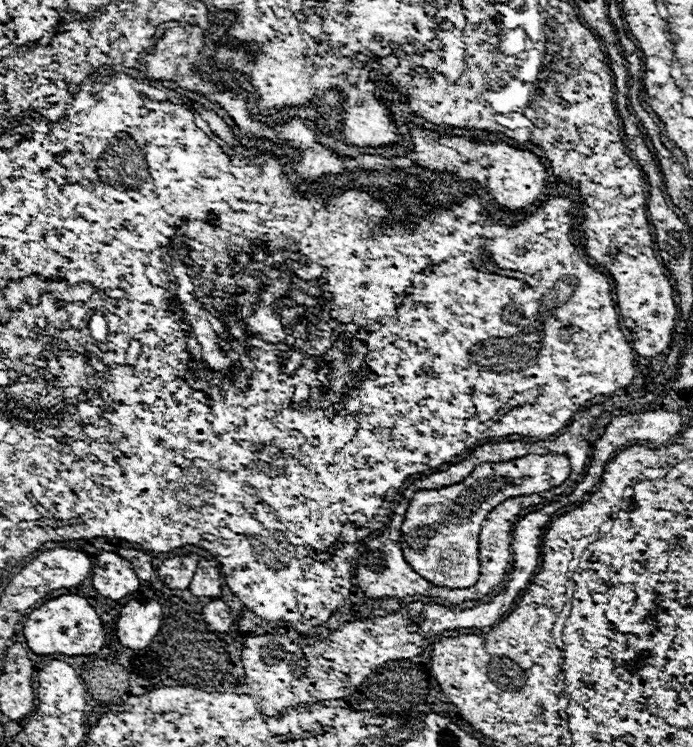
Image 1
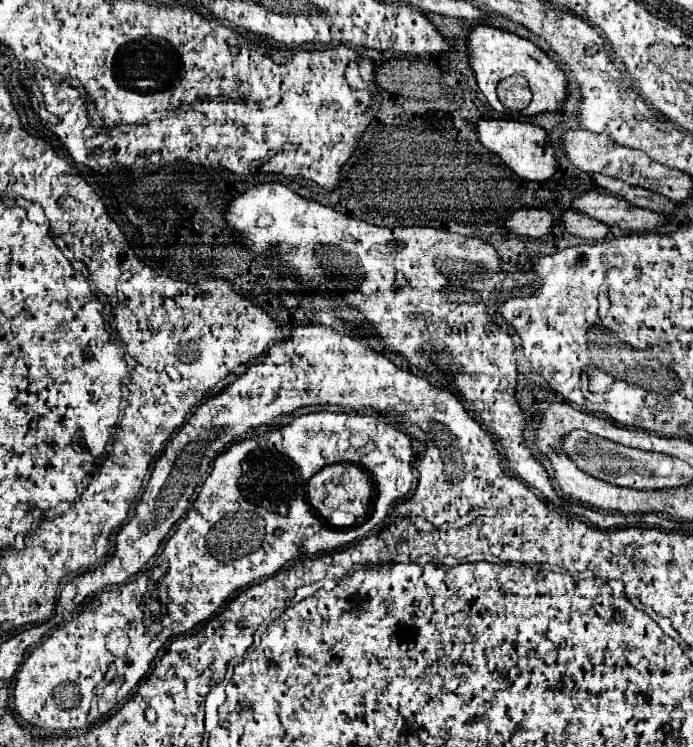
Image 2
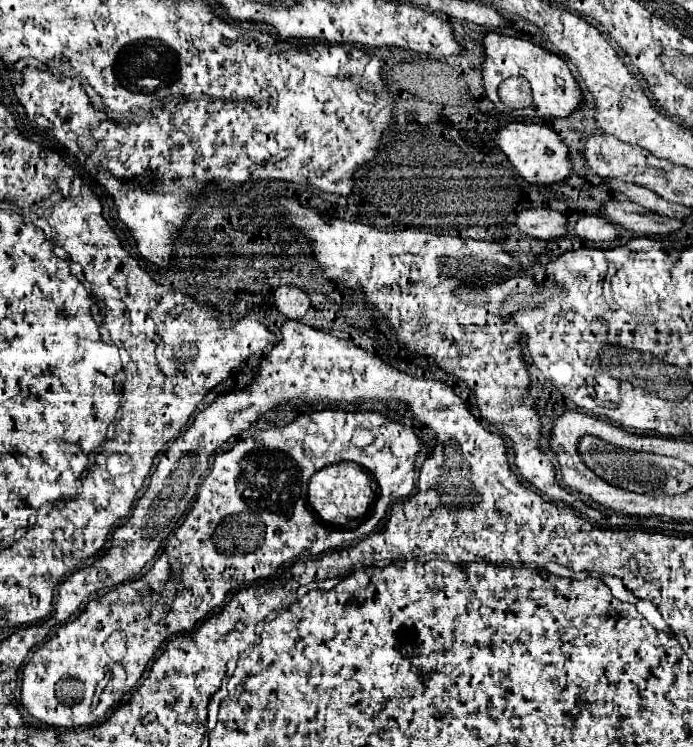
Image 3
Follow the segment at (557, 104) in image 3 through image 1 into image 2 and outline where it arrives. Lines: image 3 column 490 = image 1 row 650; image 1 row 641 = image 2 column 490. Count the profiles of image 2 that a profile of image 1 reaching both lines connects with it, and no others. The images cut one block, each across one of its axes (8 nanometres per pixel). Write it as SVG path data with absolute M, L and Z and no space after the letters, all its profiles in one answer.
M482 24L482 26L472 26L470 28L470 34L466 36L464 46L466 46L468 64L470 64L470 68L476 76L476 82L478 82L478 88L496 112L508 114L508 110L500 104L500 100L496 96L496 86L502 78L508 78L508 76L514 76L514 74L524 76L528 80L530 90L532 90L532 102L530 102L528 108L522 110L522 116L534 116L534 114L540 114L540 112L558 110L562 106L562 100L566 98L566 78L564 78L562 70L556 66L556 62L550 60L530 40L524 40L524 38L512 34L512 32L498 30L498 28L492 28L488 24Z

